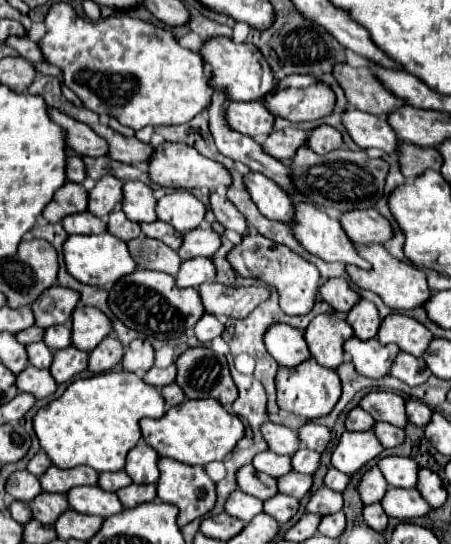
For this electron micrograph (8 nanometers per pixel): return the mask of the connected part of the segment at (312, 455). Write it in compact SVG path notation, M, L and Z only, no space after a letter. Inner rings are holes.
M304 446L292 456L292 468L294 468L296 472L314 476L316 470L318 470L318 466L320 466L320 454L314 452L314 450L308 450L308 448L304 448Z

